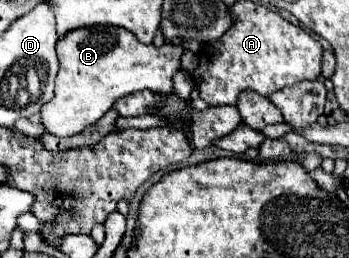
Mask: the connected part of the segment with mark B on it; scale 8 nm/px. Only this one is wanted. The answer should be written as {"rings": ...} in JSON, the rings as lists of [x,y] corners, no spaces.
{"rings":[[[86,27],[70,31],[56,43],[60,69],[54,97],[42,107],[42,125],[54,137],[72,137],[96,123],[116,99],[150,89],[154,93],[172,91],[172,75],[180,69],[182,47],[142,45],[134,33],[122,27]]]}

